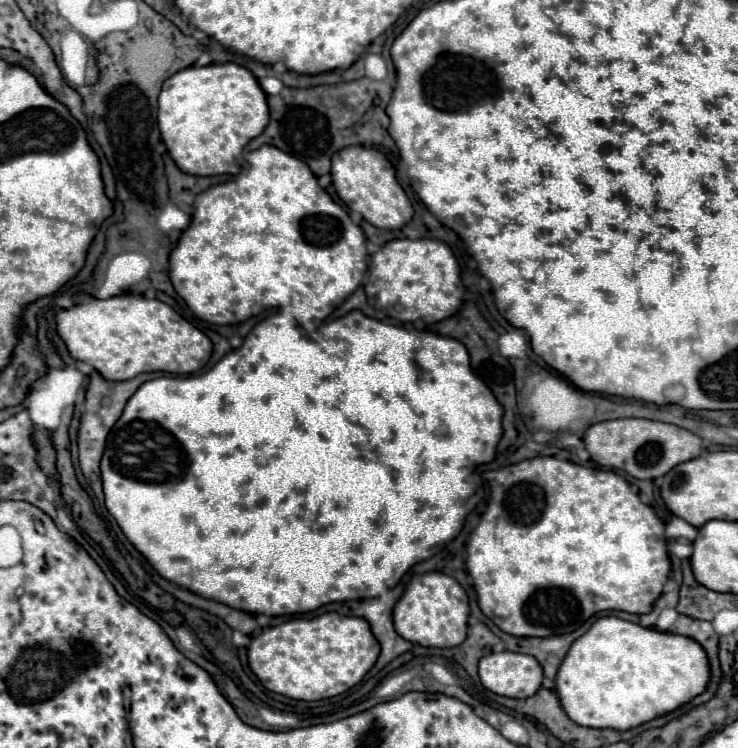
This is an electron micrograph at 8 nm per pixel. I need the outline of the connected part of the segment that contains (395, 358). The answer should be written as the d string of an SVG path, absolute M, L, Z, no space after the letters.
M350 311L348 315L344 315L340 319L324 323L318 329L318 337L310 337L290 317L286 317L282 313L274 313L274 315L268 315L266 319L262 319L258 325L254 325L252 331L246 335L246 341L238 349L232 349L230 353L226 353L212 369L208 369L208 371L204 371L200 375L158 377L158 379L142 383L136 389L136 393L128 399L120 419L114 423L112 431L108 433L106 449L104 449L104 457L102 457L100 469L102 469L102 485L104 485L108 513L116 519L116 523L120 525L120 529L128 537L128 541L144 555L144 559L164 579L168 579L168 581L172 581L172 583L176 583L180 587L186 587L188 591L192 591L192 593L196 593L200 597L224 603L224 605L228 605L232 609L240 609L240 611L246 611L246 613L250 611L250 615L256 615L256 613L264 613L264 615L296 615L296 613L316 611L318 607L322 607L326 603L334 603L334 601L378 597L386 589L392 589L412 565L416 565L416 563L424 561L424 559L430 559L434 553L437 553L437 545L442 545L442 543L454 539L460 533L466 515L482 499L482 497L476 497L476 493L478 493L478 479L472 479L472 475L476 471L476 465L489 463L495 458L500 437L502 437L502 407L500 407L500 403L496 407L496 397L492 395L492 391L486 387L486 383L480 377L476 377L472 373L468 351L466 351L466 347L460 341L427 330L406 329L403 325L396 326L382 323L382 321L366 317L362 311Z

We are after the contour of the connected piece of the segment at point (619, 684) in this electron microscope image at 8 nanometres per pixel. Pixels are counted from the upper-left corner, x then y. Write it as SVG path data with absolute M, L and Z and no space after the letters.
M600 617L570 645L558 667L554 691L576 725L628 731L692 701L704 693L708 679L706 653L694 639L646 629L618 617Z

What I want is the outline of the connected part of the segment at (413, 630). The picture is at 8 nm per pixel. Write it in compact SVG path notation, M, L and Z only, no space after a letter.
M440 571L414 575L404 589L404 595L394 605L394 627L396 633L406 641L424 647L456 647L466 639L468 629L468 595L460 583Z

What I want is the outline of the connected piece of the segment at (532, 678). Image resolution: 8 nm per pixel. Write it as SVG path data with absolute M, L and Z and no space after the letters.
M500 651L484 655L478 663L482 685L504 697L532 697L544 679L540 663L532 655Z

